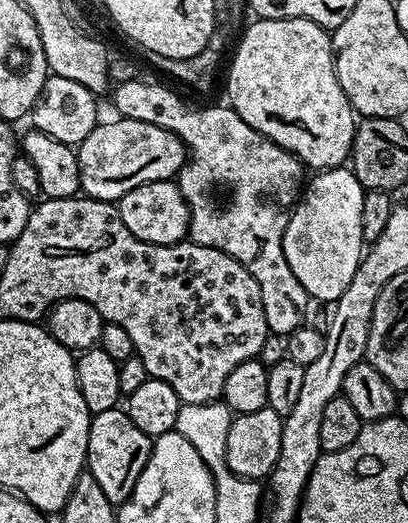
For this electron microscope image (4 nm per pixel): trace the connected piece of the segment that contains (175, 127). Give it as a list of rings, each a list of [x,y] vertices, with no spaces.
[[[142,81],[122,82],[115,87],[116,91],[111,91],[115,113],[122,118],[158,124],[183,140],[186,157],[178,175],[178,185],[188,205],[188,238],[200,246],[221,250],[238,260],[238,264],[242,264],[246,272],[258,280],[269,331],[273,335],[289,336],[305,325],[304,313],[310,305],[306,288],[298,284],[298,276],[294,276],[294,272],[290,272],[290,264],[286,264],[284,251],[286,224],[292,207],[301,197],[302,183],[306,178],[305,167],[295,154],[274,144],[274,140],[262,136],[262,132],[250,128],[250,124],[246,124],[246,120],[242,120],[242,116],[238,116],[231,105],[191,110],[170,87]]]

